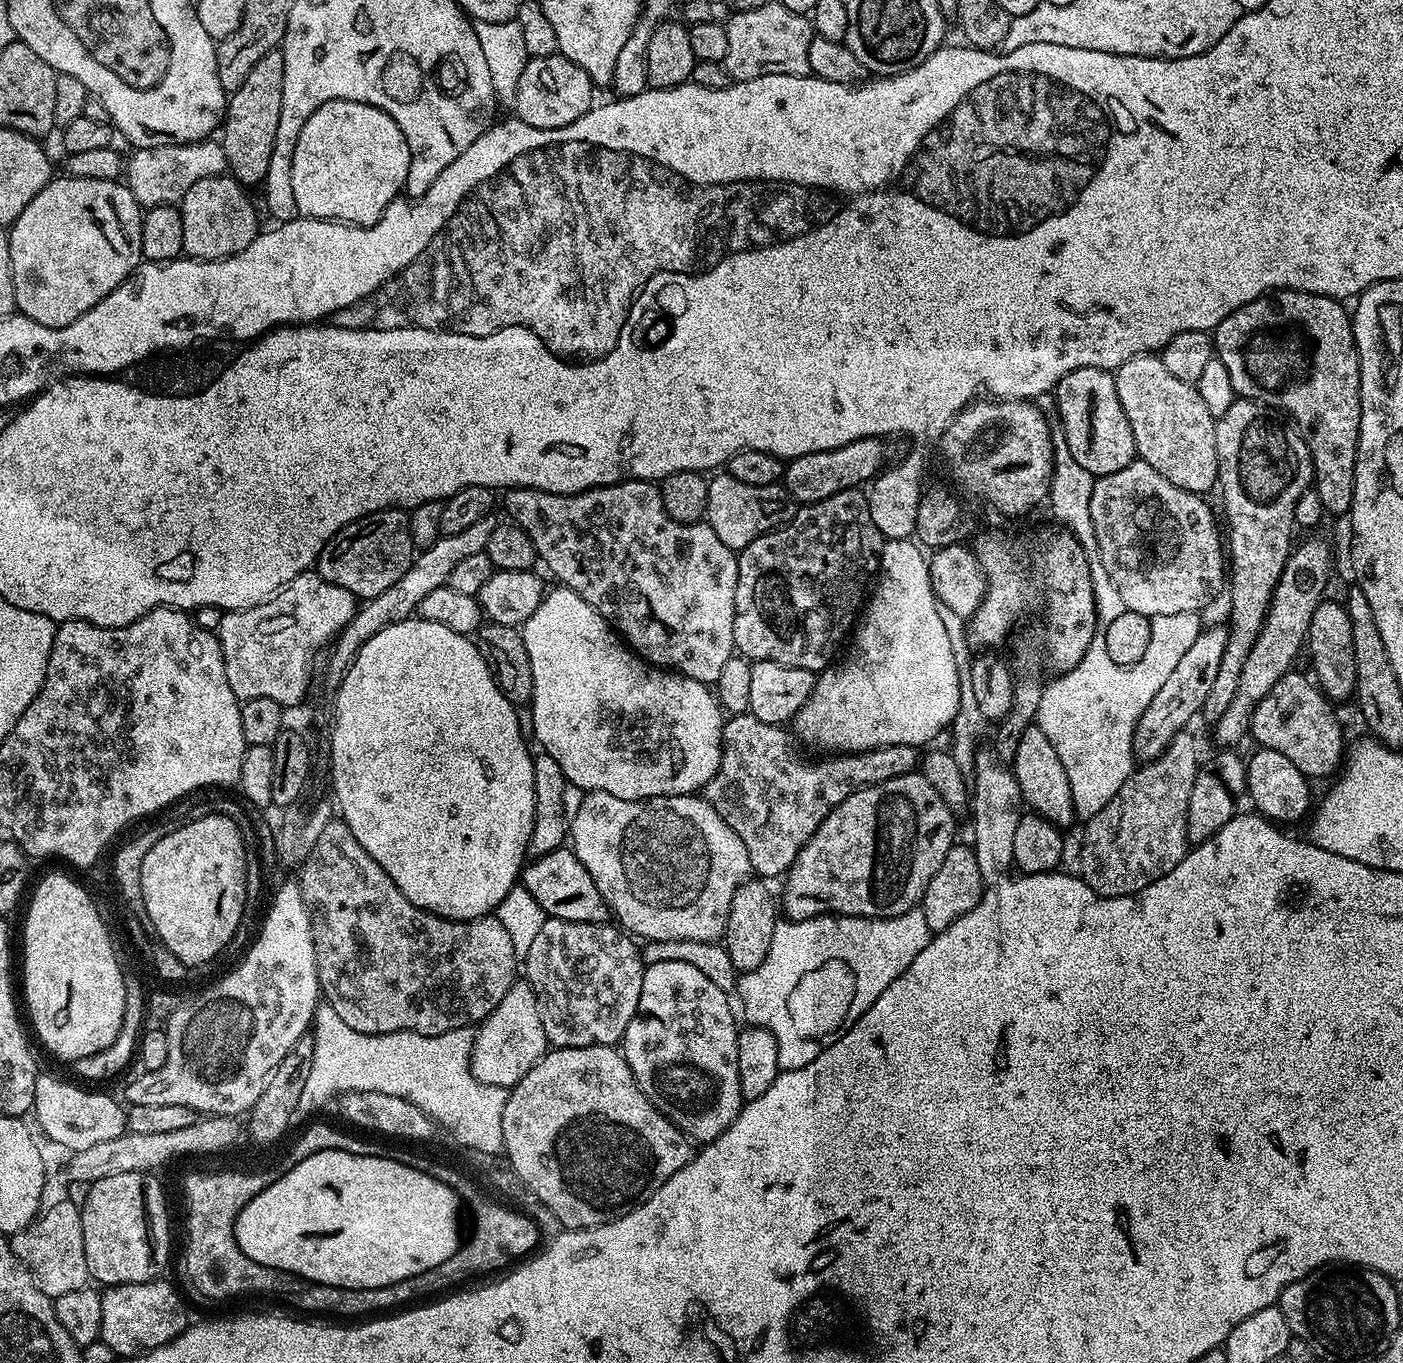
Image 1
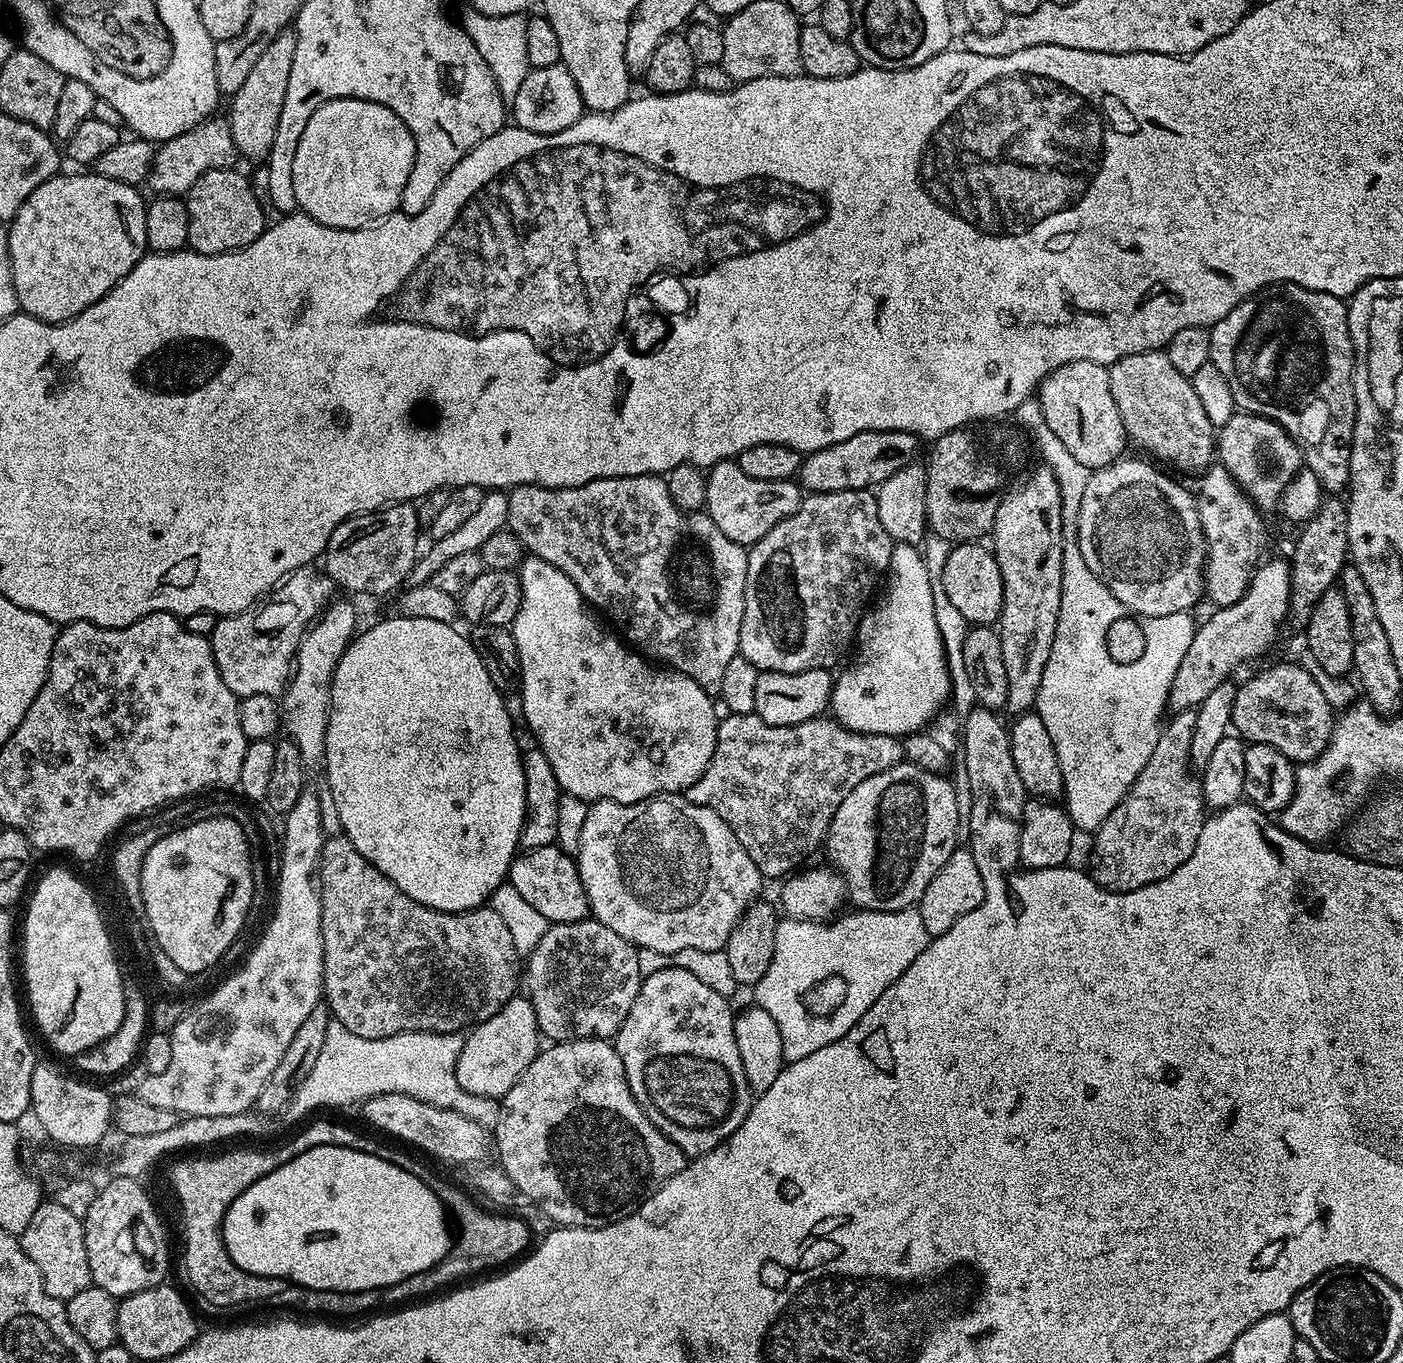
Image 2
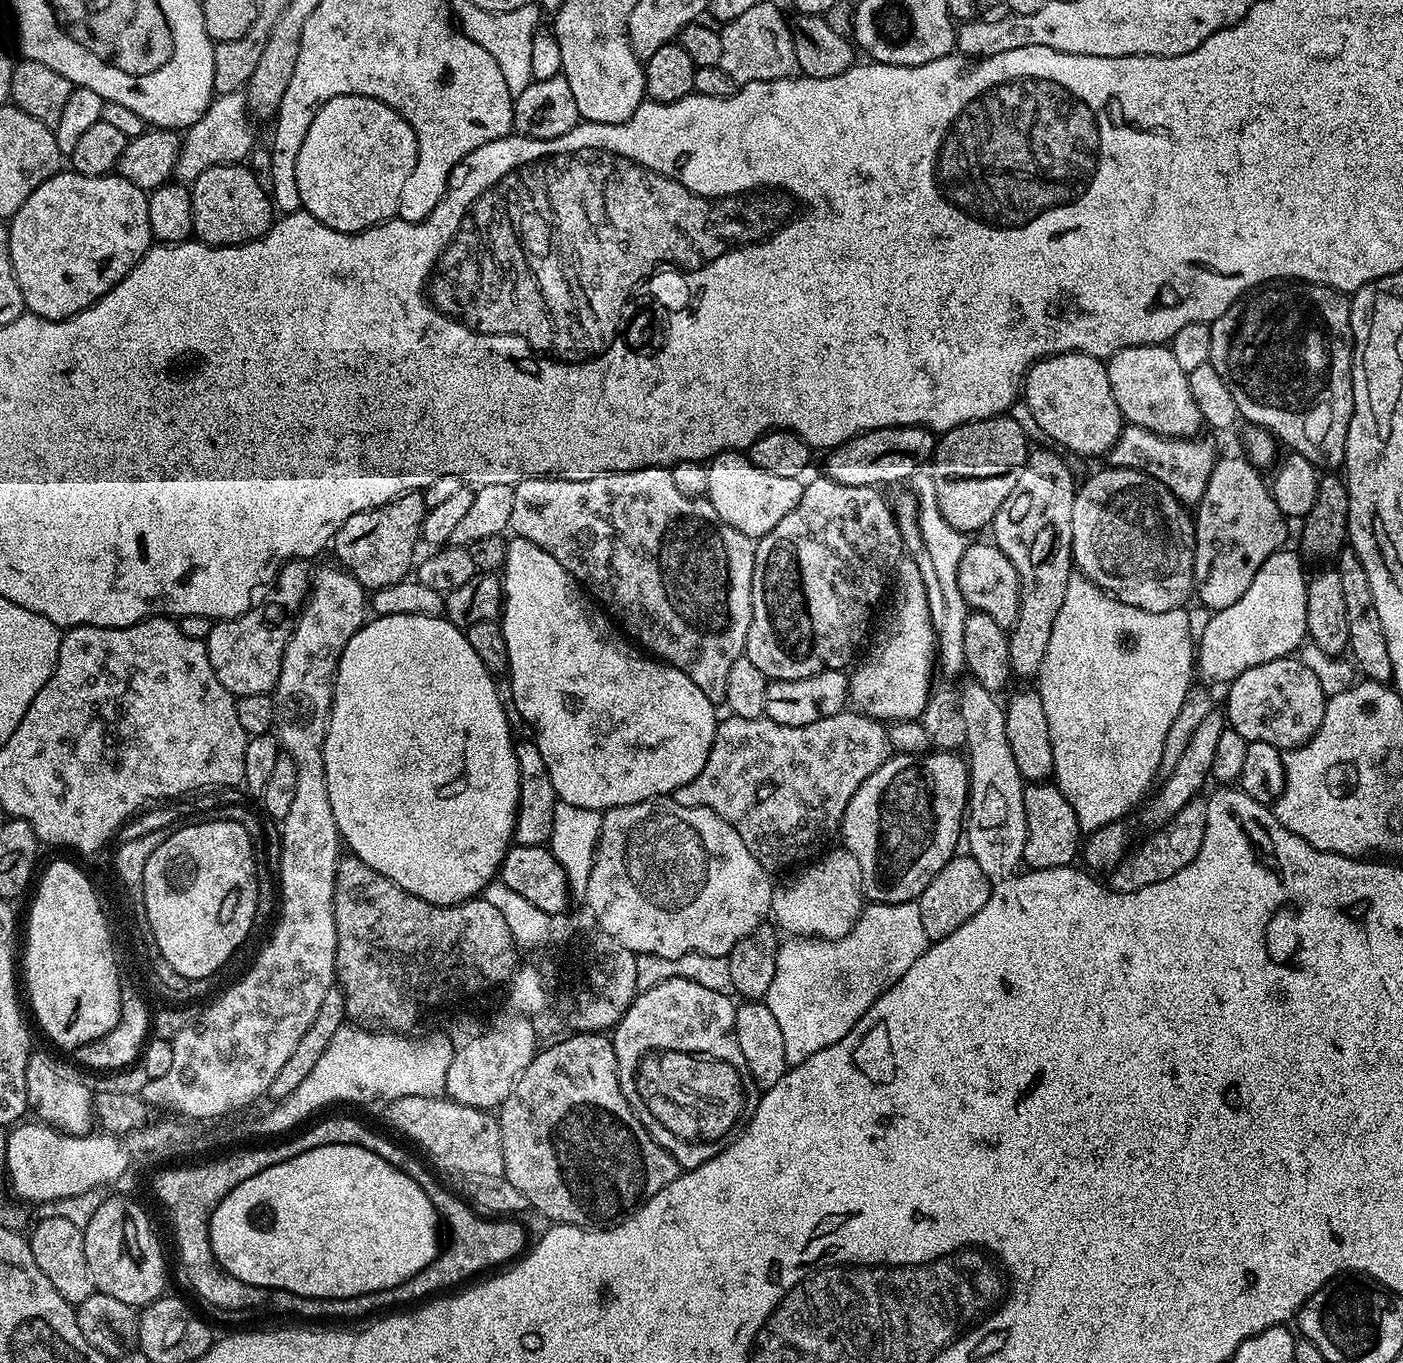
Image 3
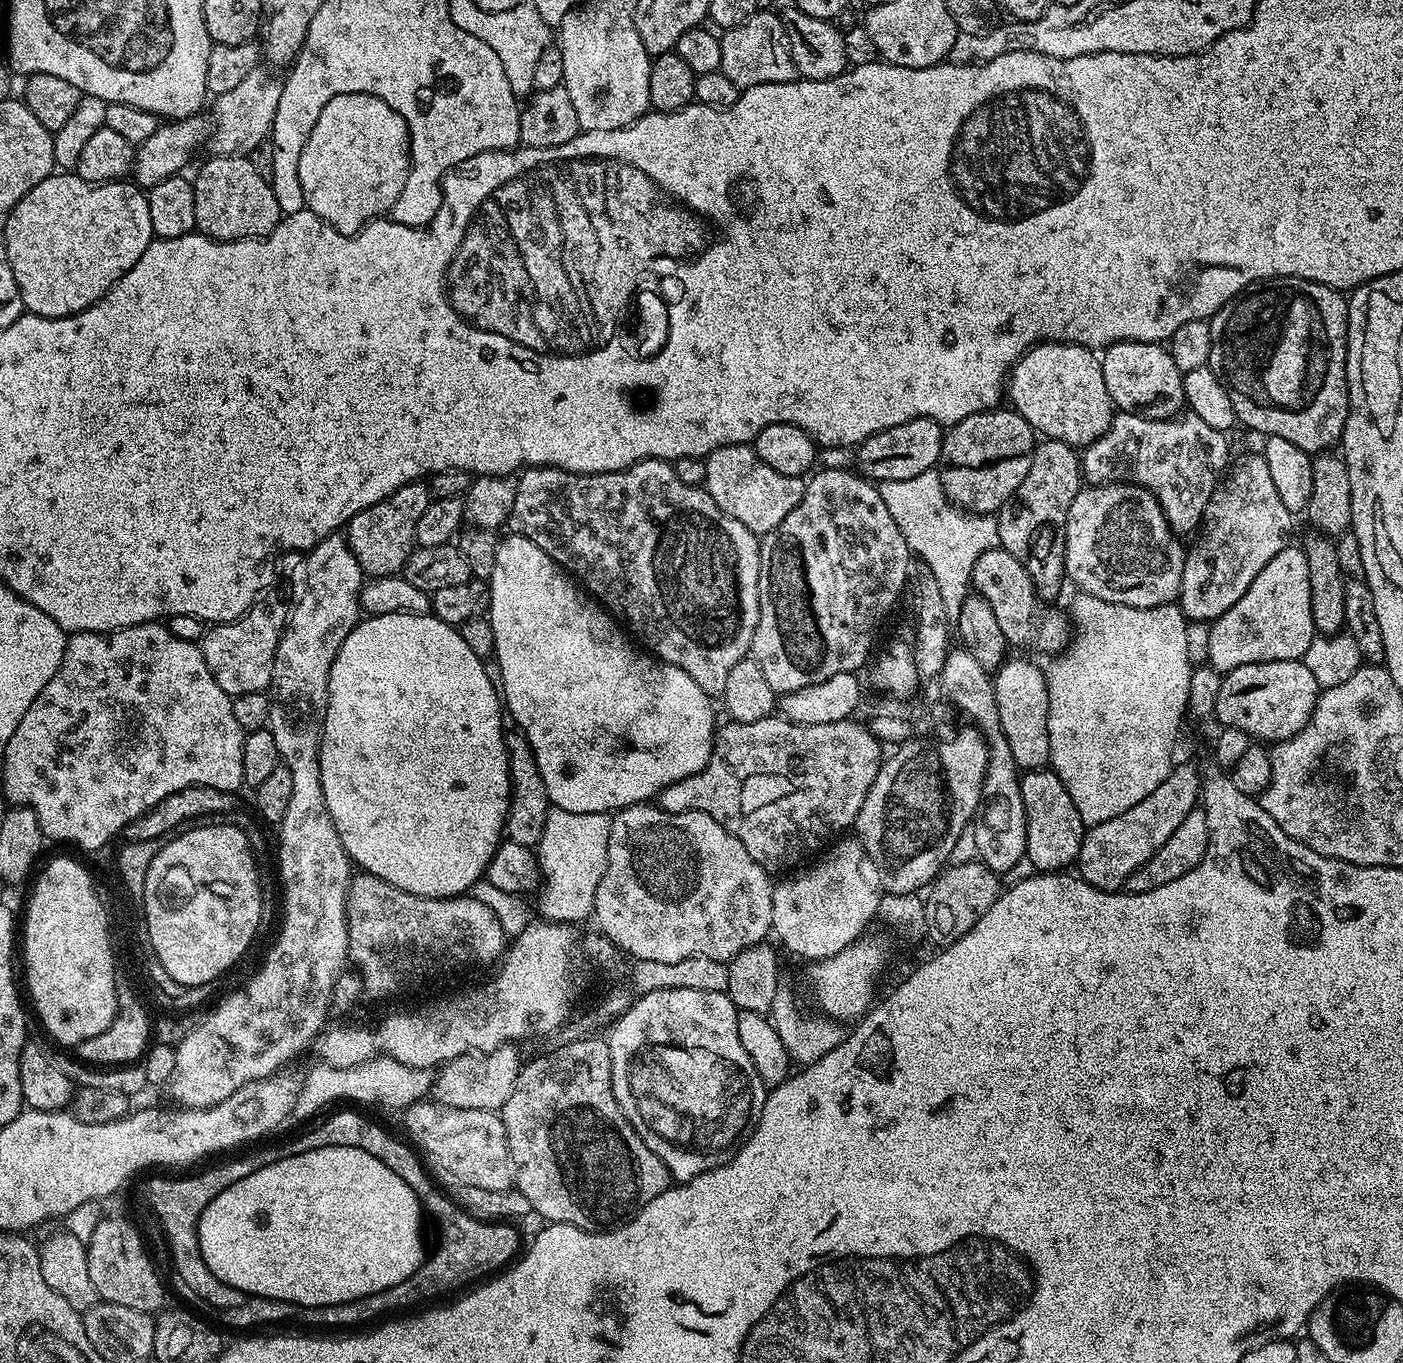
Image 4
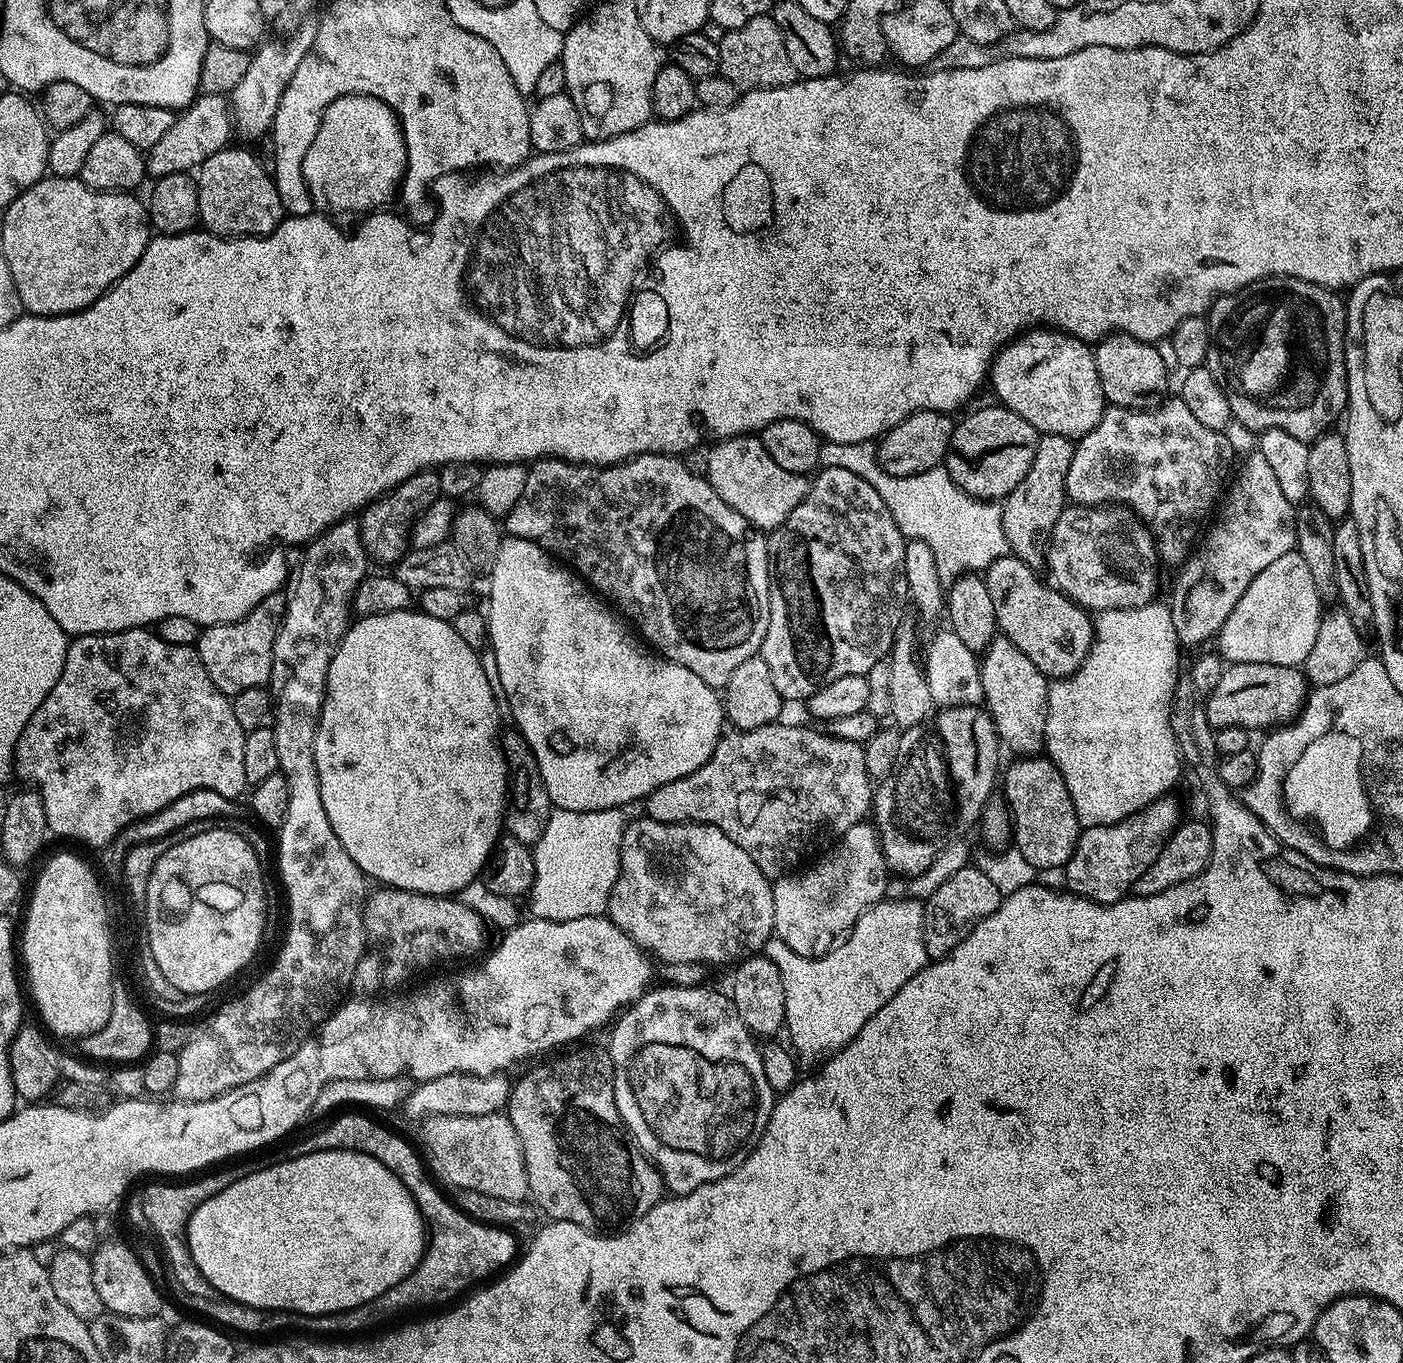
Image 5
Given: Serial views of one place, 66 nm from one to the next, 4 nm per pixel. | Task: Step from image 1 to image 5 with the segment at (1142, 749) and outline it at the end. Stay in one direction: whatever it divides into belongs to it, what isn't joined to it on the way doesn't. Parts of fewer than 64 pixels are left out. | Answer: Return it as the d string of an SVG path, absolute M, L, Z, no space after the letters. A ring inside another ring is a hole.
M1295 550L1275 559L1258 574L1218 633L1218 652L1234 664L1262 662L1291 668L1303 665L1318 638L1322 597L1306 558Z

